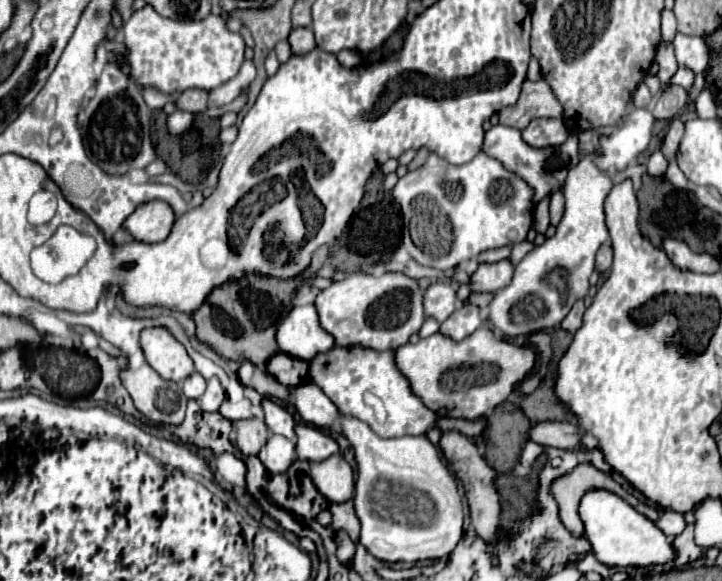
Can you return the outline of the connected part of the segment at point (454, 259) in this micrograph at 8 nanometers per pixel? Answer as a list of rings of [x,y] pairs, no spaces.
[[[432,153],[420,169],[408,171],[396,183],[392,195],[400,203],[404,213],[404,245],[408,253],[424,267],[454,269],[462,261],[478,257],[478,253],[482,251],[522,243],[534,223],[534,191],[530,191],[530,187],[526,187],[526,183],[522,183],[518,175],[506,171],[506,167],[498,163],[498,159],[486,153],[478,153],[470,163],[456,169],[448,165],[442,157]]]

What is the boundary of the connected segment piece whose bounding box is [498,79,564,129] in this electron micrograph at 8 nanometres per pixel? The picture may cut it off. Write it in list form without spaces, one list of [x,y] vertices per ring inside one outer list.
[[[544,79],[530,81],[522,85],[520,99],[514,107],[506,107],[500,113],[500,123],[516,129],[524,129],[532,119],[538,117],[554,117],[562,119],[564,117],[564,107],[558,103],[556,95],[552,93],[550,85]]]

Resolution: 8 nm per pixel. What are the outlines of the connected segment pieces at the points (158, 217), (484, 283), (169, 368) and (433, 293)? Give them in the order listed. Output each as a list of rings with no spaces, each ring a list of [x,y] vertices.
[[[150,201],[140,205],[124,223],[126,231],[142,243],[160,243],[170,235],[170,227],[174,227],[176,213],[168,203]]]
[[[504,259],[504,261],[498,261],[498,263],[484,263],[472,275],[470,285],[462,285],[460,291],[464,295],[470,293],[470,291],[490,291],[490,293],[496,293],[502,287],[506,287],[512,277],[514,277],[514,265],[512,265],[510,259]]]
[[[166,327],[142,329],[140,343],[148,365],[160,377],[182,381],[194,373],[194,361],[190,359],[186,347]]]
[[[434,283],[426,289],[424,295],[424,311],[426,317],[434,317],[436,321],[446,321],[458,305],[458,293],[456,287],[446,283]]]

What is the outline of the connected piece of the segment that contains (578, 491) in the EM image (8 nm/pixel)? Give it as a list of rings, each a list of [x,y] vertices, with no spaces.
[[[584,463],[584,465],[578,465],[572,473],[562,475],[560,479],[556,479],[554,485],[552,485],[552,493],[554,493],[554,497],[556,497],[556,501],[558,501],[558,507],[560,507],[560,519],[562,519],[564,527],[566,527],[574,537],[582,537],[582,535],[584,535],[584,523],[582,523],[582,519],[580,519],[580,515],[578,515],[578,503],[582,501],[582,495],[586,495],[588,491],[594,491],[594,489],[606,489],[606,491],[616,493],[618,497],[622,497],[622,499],[624,499],[626,503],[630,503],[636,511],[640,511],[642,515],[646,515],[646,517],[652,519],[652,521],[656,521],[656,519],[660,517],[660,513],[658,513],[654,507],[650,507],[650,505],[638,501],[638,499],[636,499],[632,493],[628,493],[620,483],[616,483],[608,473],[602,473],[602,471],[598,471],[596,467],[592,467],[590,463]]]

